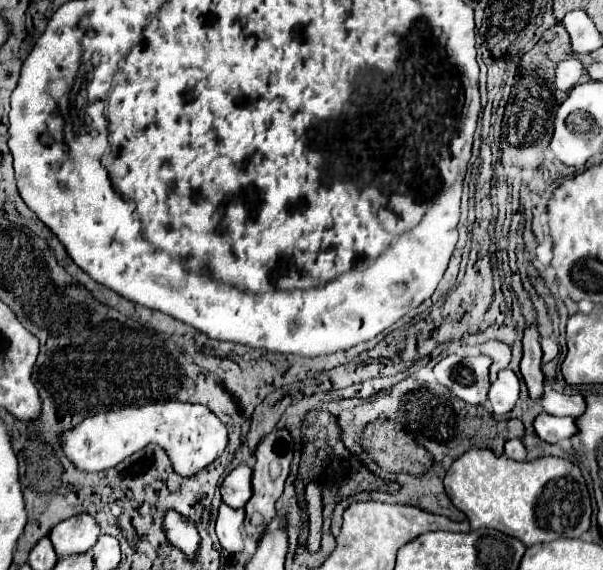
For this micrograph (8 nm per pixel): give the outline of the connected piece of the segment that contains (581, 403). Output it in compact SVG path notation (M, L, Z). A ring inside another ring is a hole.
M545 390L543 398L539 400L543 410L553 414L553 416L571 416L577 418L585 412L585 400L583 396L575 394L575 396L567 396L555 390Z

